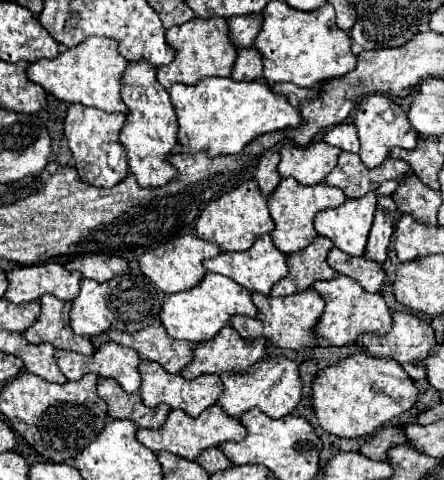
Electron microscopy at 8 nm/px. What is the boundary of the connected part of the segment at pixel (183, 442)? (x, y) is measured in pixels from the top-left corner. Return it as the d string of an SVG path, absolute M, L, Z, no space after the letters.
M219 405L205 409L195 419L189 417L187 413L171 411L161 429L137 429L137 439L145 447L149 447L153 453L169 451L169 453L179 455L183 459L195 459L203 449L217 447L219 443L225 443L225 441L239 441L241 437L245 437L245 427L239 425L239 419L229 417Z

